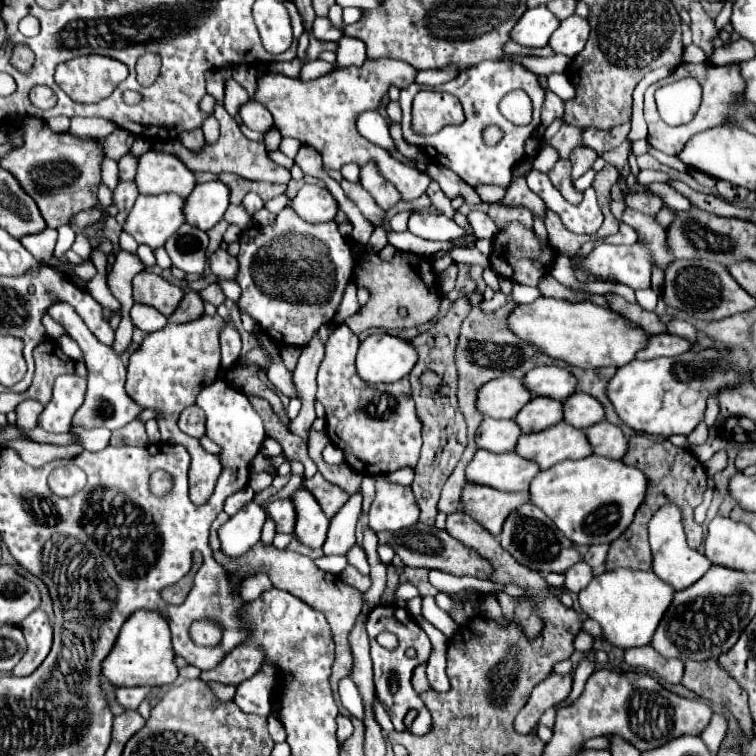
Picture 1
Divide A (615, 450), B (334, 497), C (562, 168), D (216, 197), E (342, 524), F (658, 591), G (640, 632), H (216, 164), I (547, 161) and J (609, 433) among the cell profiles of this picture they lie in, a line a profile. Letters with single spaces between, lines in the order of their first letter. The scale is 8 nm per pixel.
A J
B
C
D
E
F G
H
I

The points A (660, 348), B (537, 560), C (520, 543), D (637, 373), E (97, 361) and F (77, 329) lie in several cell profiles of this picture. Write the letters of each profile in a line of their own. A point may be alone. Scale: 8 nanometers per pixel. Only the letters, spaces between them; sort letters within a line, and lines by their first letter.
A
B C
D
E F

